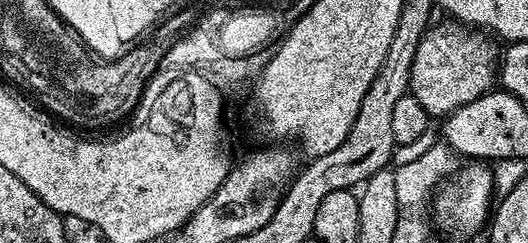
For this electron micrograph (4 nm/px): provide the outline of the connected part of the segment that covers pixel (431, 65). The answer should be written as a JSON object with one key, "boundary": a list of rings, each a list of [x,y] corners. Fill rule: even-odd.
{"boundary":[[[444,19],[444,22],[442,22],[441,25],[433,24],[431,28],[429,28],[428,32],[425,33],[424,38],[418,43],[418,49],[414,55],[414,59],[412,60],[412,74],[408,79],[410,91],[418,99],[418,103],[422,103],[422,107],[426,107],[429,118],[436,119],[437,117],[437,119],[443,119],[447,117],[448,114],[458,111],[458,107],[466,107],[466,103],[474,103],[474,99],[478,99],[484,93],[489,92],[489,90],[497,84],[498,62],[501,60],[502,53],[499,48],[496,50],[495,44],[497,45],[497,42],[493,40],[487,32],[481,31],[475,27],[462,25],[455,19]]]}

